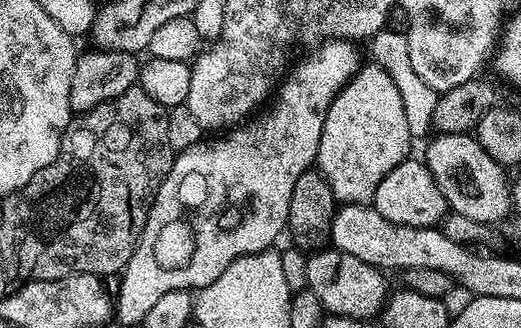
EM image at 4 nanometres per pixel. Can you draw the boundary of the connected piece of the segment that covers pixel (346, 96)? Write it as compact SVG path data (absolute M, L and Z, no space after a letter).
M368 62L355 72L347 84L341 88L332 100L330 110L326 114L326 122L322 126L322 138L316 151L318 171L329 183L333 196L341 205L367 204L371 205L376 198L376 191L386 174L394 170L403 160L409 159L414 139L407 126L405 107L402 97L394 84L394 79L379 67Z

